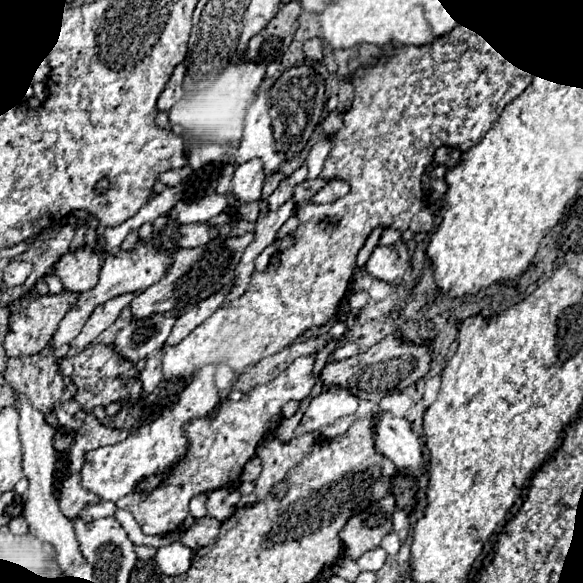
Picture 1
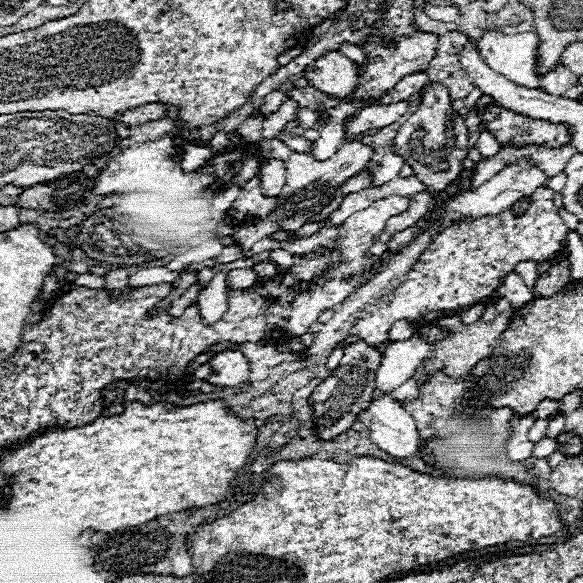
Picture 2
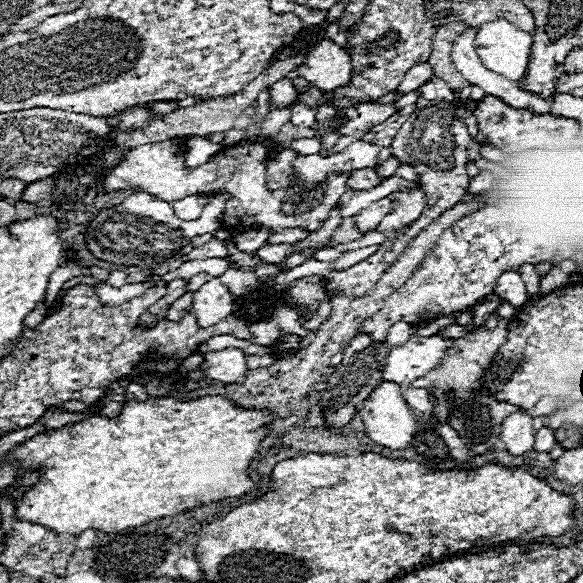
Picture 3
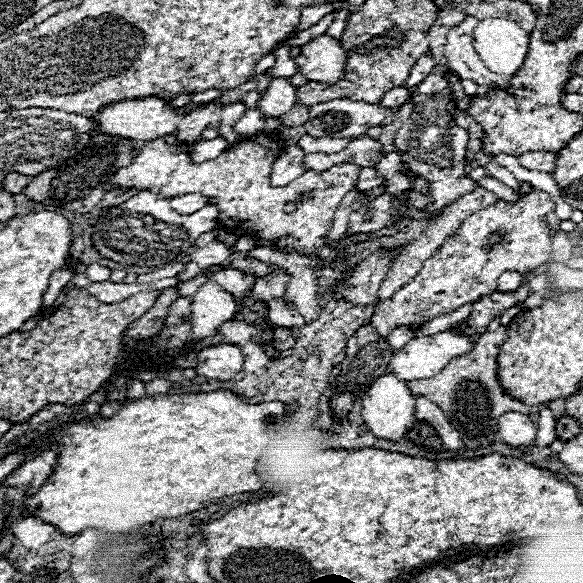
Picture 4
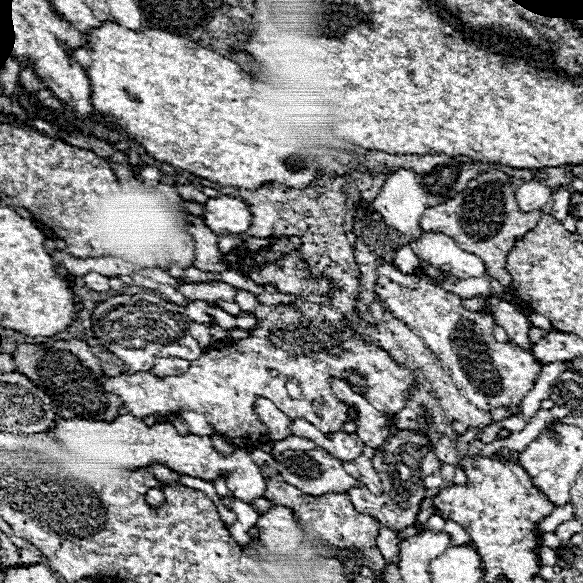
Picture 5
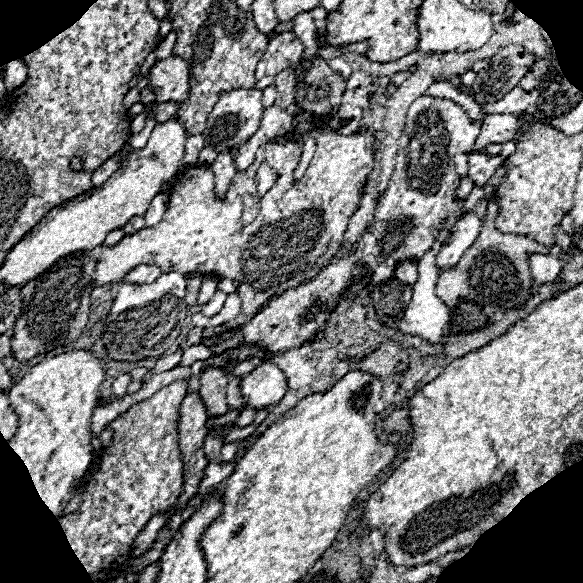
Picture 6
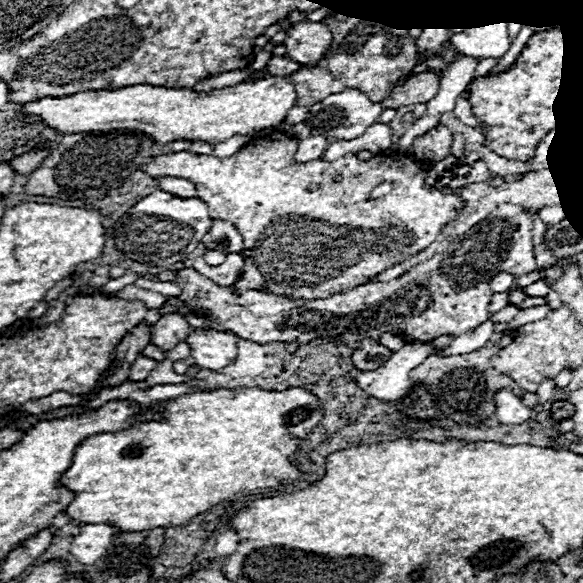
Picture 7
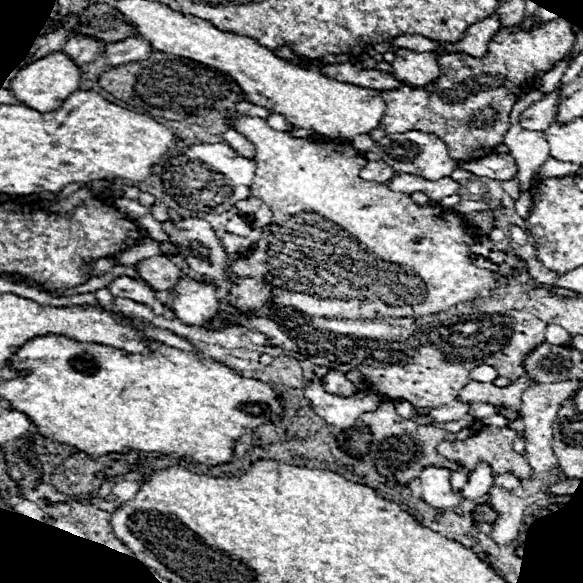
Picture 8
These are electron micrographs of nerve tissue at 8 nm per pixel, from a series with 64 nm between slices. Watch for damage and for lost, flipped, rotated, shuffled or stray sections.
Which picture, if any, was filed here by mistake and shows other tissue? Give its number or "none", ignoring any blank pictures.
none

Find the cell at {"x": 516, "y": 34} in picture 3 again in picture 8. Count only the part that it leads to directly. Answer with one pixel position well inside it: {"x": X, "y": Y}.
{"x": 579, "y": 143}

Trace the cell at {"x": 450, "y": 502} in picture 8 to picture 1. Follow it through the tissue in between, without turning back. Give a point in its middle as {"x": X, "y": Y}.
{"x": 374, "y": 559}

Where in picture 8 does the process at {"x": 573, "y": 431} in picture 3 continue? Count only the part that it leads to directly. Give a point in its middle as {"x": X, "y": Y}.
{"x": 484, "y": 514}

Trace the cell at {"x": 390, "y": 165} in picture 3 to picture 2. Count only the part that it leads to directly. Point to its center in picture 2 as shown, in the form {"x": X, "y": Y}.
{"x": 386, "y": 165}

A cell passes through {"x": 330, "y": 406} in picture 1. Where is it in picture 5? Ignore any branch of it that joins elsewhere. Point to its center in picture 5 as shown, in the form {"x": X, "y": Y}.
{"x": 438, "y": 249}

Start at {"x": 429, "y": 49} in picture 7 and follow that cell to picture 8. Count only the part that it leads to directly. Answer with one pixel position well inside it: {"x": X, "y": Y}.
{"x": 540, "y": 115}

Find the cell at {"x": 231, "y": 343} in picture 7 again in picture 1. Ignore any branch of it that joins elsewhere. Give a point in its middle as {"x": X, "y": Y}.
{"x": 389, "y": 265}

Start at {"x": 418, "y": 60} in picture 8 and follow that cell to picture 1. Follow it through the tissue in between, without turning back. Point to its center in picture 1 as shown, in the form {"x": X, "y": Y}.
{"x": 80, "y": 271}

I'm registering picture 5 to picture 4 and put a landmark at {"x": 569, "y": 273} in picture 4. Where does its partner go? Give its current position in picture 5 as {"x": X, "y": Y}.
{"x": 562, "y": 353}

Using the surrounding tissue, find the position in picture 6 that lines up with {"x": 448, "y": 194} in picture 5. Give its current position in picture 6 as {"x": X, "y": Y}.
{"x": 476, "y": 310}

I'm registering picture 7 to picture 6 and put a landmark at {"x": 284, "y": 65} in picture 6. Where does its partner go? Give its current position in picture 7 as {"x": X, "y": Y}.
{"x": 415, "y": 101}

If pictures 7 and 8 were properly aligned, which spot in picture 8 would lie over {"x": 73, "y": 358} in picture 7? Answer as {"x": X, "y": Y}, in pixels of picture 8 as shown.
{"x": 66, "y": 254}

